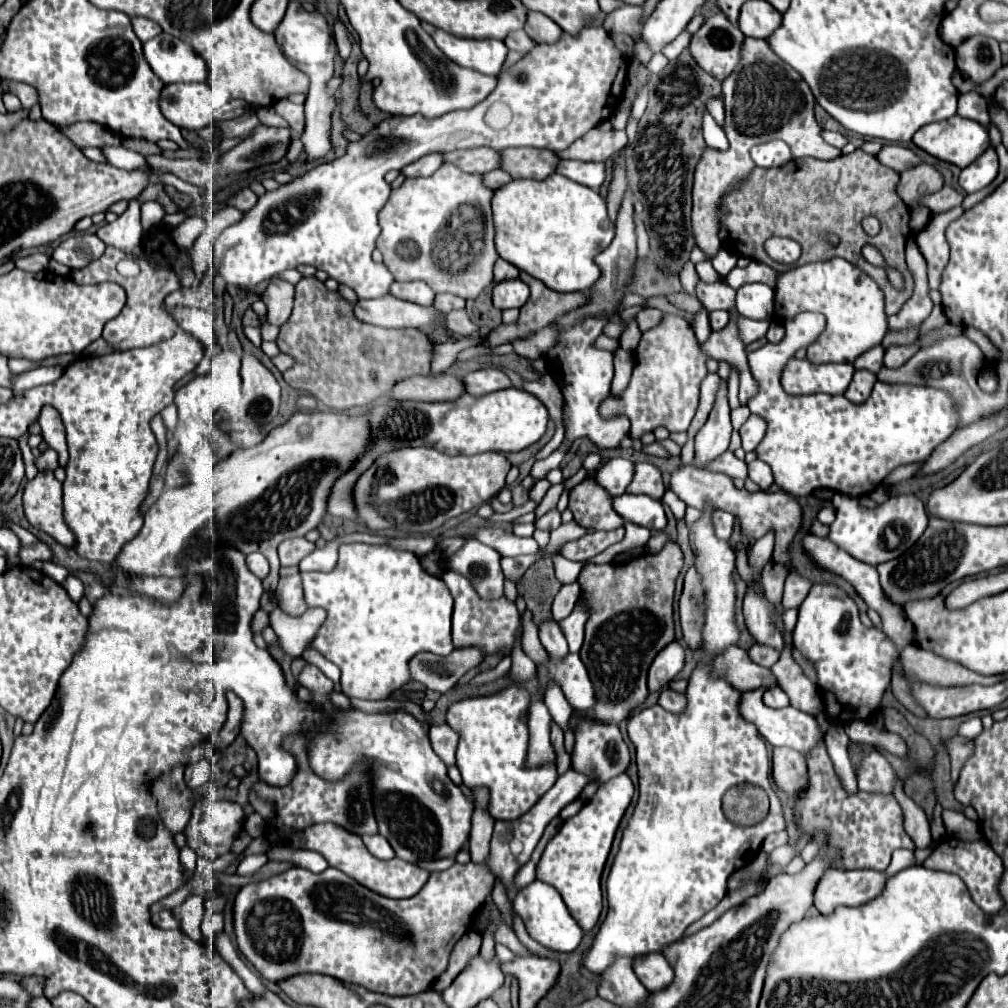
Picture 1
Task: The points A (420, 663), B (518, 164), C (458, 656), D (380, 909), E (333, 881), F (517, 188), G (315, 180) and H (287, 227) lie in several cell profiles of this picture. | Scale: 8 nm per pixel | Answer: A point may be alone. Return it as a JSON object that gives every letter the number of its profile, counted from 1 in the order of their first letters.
{"A":1,"B":2,"C":1,"D":3,"E":3,"F":4,"G":5,"H":5}

